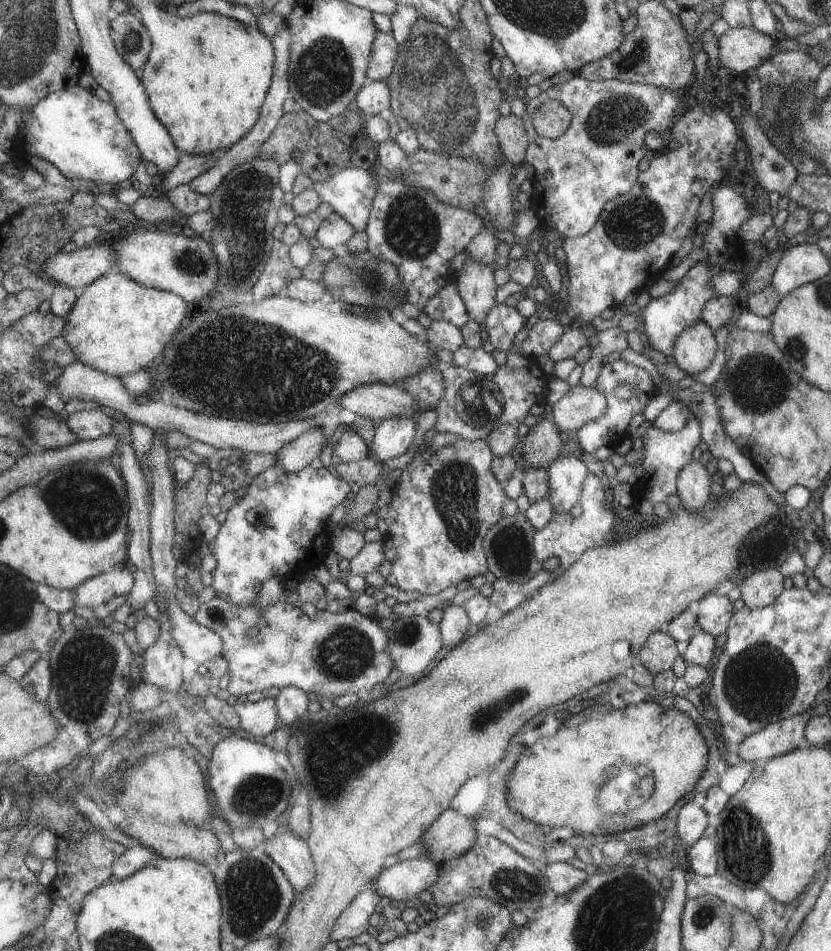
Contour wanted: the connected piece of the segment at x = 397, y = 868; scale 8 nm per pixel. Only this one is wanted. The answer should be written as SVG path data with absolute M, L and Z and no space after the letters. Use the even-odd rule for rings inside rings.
M429 858L413 859L398 862L393 866L384 869L376 878L376 889L381 896L387 897L394 901L413 901L416 904L416 896L423 890L430 890L433 885L436 885L440 875L441 864L436 863Z

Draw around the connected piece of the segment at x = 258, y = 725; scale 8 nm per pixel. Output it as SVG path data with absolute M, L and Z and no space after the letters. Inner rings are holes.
M264 696L256 702L239 699L235 705L241 719L240 726L256 734L257 739L281 727L276 698Z

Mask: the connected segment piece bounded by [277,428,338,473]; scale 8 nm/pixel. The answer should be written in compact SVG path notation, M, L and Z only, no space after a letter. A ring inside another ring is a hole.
M321 428L307 431L296 438L295 441L291 441L281 450L278 450L277 465L288 473L299 472L302 468L311 464L315 458L322 457L325 446L333 447L337 437L336 435L325 438Z

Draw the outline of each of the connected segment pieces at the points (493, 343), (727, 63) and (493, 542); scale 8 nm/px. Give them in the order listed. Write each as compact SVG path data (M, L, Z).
M497 303L485 319L484 326L488 333L488 346L509 352L514 346L515 337L525 328L527 317L515 307Z
M727 27L717 38L718 66L735 72L751 72L762 60L769 58L774 36L761 34L753 27Z
M519 512L503 517L492 526L485 535L484 547L488 558L489 571L496 578L505 578L509 582L523 583L532 578L540 565L534 555L534 536L538 533L526 513Z

